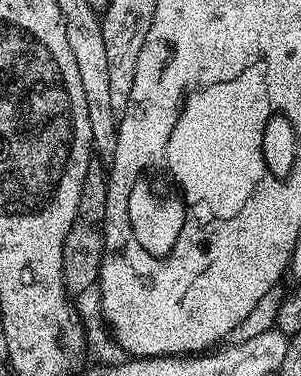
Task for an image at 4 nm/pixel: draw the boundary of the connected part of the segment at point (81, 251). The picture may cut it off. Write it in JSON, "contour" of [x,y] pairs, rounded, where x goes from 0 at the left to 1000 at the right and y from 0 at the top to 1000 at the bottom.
{"contour":[[[319,415],[299,418],[289,468],[276,468],[276,511],[262,511],[262,574],[236,596],[236,617],[223,617],[223,638],[209,649],[209,755],[219,785],[249,787],[286,766],[326,758],[336,737],[336,686],[349,676],[342,593],[359,497],[352,434]]]}

